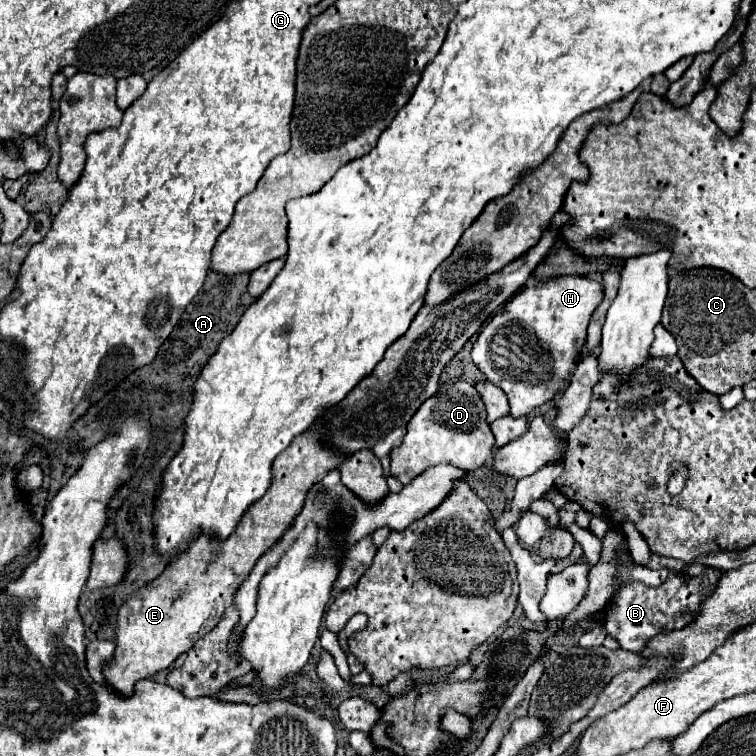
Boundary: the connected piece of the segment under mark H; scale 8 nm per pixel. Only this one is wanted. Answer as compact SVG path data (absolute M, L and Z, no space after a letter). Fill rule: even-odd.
M532 276L524 284L524 288L520 288L520 292L516 292L516 296L508 300L502 312L494 314L488 320L488 324L482 328L482 332L474 342L472 360L484 372L488 382L500 386L506 392L512 416L516 418L524 416L534 408L550 402L556 392L564 390L572 368L576 368L576 362L582 356L590 316L602 302L602 298L604 298L602 284L590 280L588 276L554 276L548 280Z

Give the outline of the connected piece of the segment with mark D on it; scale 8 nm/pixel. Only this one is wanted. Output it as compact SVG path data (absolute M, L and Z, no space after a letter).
M458 380L440 386L412 416L402 444L390 452L390 474L402 484L408 484L414 476L436 464L450 464L464 472L476 472L494 450L494 434L486 422L486 408L480 394L472 384Z

